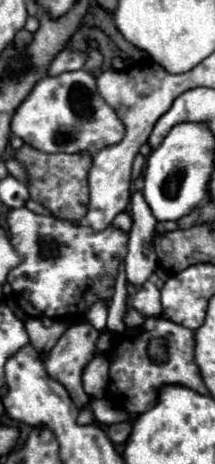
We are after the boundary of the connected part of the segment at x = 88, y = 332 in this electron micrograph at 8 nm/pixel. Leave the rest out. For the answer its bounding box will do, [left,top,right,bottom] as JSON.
[43,321,101,409]

